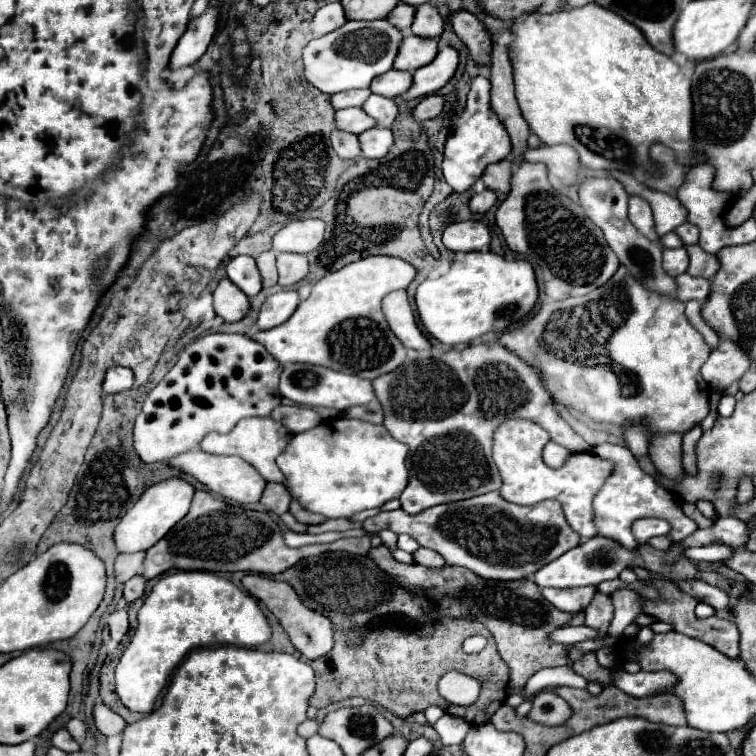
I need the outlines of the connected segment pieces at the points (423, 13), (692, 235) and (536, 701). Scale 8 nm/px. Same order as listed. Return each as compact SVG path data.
M423 3L423 5L415 7L415 19L411 25L413 35L439 37L443 33L443 25L445 25L445 19L441 17L441 13L437 11L435 5Z
M685 221L683 225L679 225L679 227L675 229L675 233L677 233L677 235L681 237L681 241L687 243L687 245L697 243L697 239L699 239L699 229L697 229L695 225L691 225L689 221Z
M547 687L533 697L533 709L529 715L543 725L561 725L571 717L571 709L565 699L553 693L553 687Z

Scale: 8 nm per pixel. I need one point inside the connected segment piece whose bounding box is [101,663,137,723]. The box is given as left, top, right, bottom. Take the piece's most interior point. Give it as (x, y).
(108, 694)

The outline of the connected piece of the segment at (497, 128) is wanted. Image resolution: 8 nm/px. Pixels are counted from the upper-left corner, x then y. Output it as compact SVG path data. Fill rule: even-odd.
M477 75L473 79L471 91L467 95L467 105L463 115L457 119L455 129L451 131L451 135L447 137L445 143L445 155L443 155L443 163L441 163L441 171L445 181L453 187L455 193L465 193L471 189L471 185L481 177L481 173L485 171L487 165L491 163L499 163L501 159L507 159L511 153L511 141L509 135L505 131L505 127L499 123L497 115L491 111L489 105L489 91L491 91L491 83L487 77Z

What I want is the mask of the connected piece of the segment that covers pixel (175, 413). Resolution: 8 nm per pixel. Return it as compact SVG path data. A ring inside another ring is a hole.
M207 333L191 341L181 353L177 363L167 371L167 375L155 385L147 395L141 413L135 419L133 427L133 447L143 463L169 461L179 453L195 449L201 439L211 433L227 433L235 427L237 421L245 417L267 417L281 401L279 395L279 375L281 365L267 353L267 349L247 335L237 333Z

